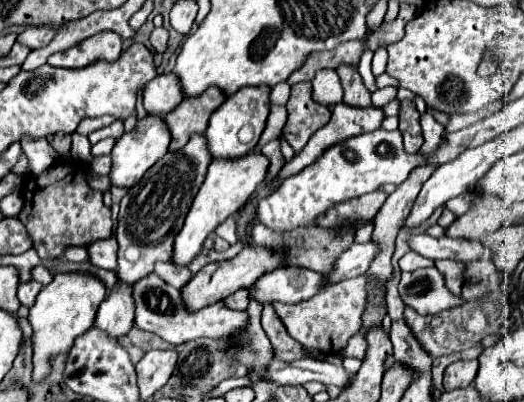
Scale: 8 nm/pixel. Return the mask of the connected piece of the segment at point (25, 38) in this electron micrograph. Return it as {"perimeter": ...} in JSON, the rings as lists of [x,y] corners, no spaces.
{"perimeter":[[[45,25],[45,27],[27,27],[19,37],[17,41],[29,49],[41,49],[45,47],[55,35],[55,29]]]}

